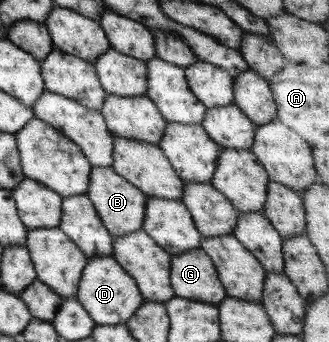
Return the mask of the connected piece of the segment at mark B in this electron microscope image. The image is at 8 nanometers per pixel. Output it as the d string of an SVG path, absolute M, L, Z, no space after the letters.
M112 167L92 168L85 194L92 203L103 227L112 238L142 229L147 198L136 187L115 174Z

